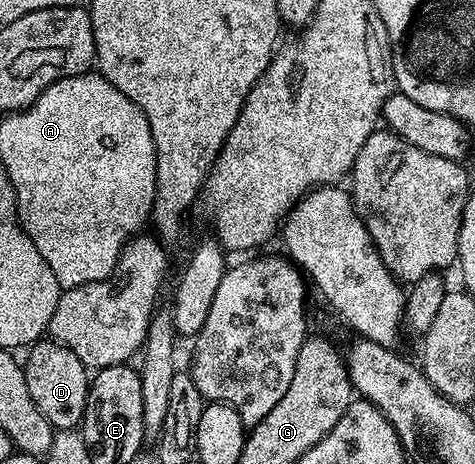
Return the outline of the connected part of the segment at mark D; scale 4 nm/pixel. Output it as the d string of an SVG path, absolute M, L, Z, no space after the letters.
M39 340L29 347L30 355L24 358L26 383L36 408L54 427L55 431L70 430L81 427L82 417L86 411L86 401L90 391L91 375L88 367L66 346L53 340Z

